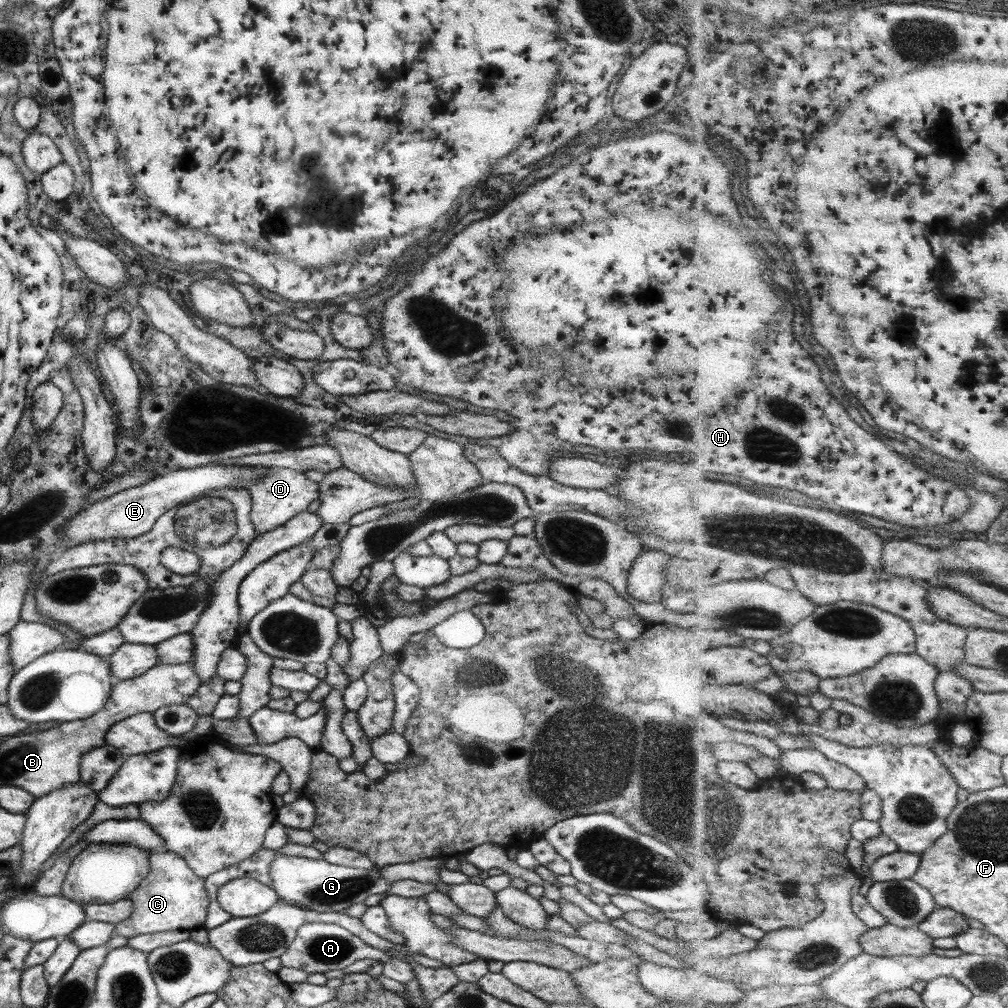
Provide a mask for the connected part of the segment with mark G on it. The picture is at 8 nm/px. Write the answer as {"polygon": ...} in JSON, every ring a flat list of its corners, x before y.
{"polygon":[[275,852,269,865,270,888,279,900,294,903,307,910,319,914,326,912,342,912,351,904,363,903,373,894,383,894,389,889,389,883,383,880,374,866,369,870,362,868,349,868,329,864,322,858,311,860,300,856,285,856]]}

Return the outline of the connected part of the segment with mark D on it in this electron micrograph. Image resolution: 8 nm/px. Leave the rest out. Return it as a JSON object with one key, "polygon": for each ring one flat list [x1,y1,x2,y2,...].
{"polygon":[[271,467,267,470,264,476,252,480,246,488,251,499,249,522,253,526,255,535,269,532,272,528,285,524,292,516,305,511,308,504,318,498,317,483,309,480,303,472,279,467]]}

